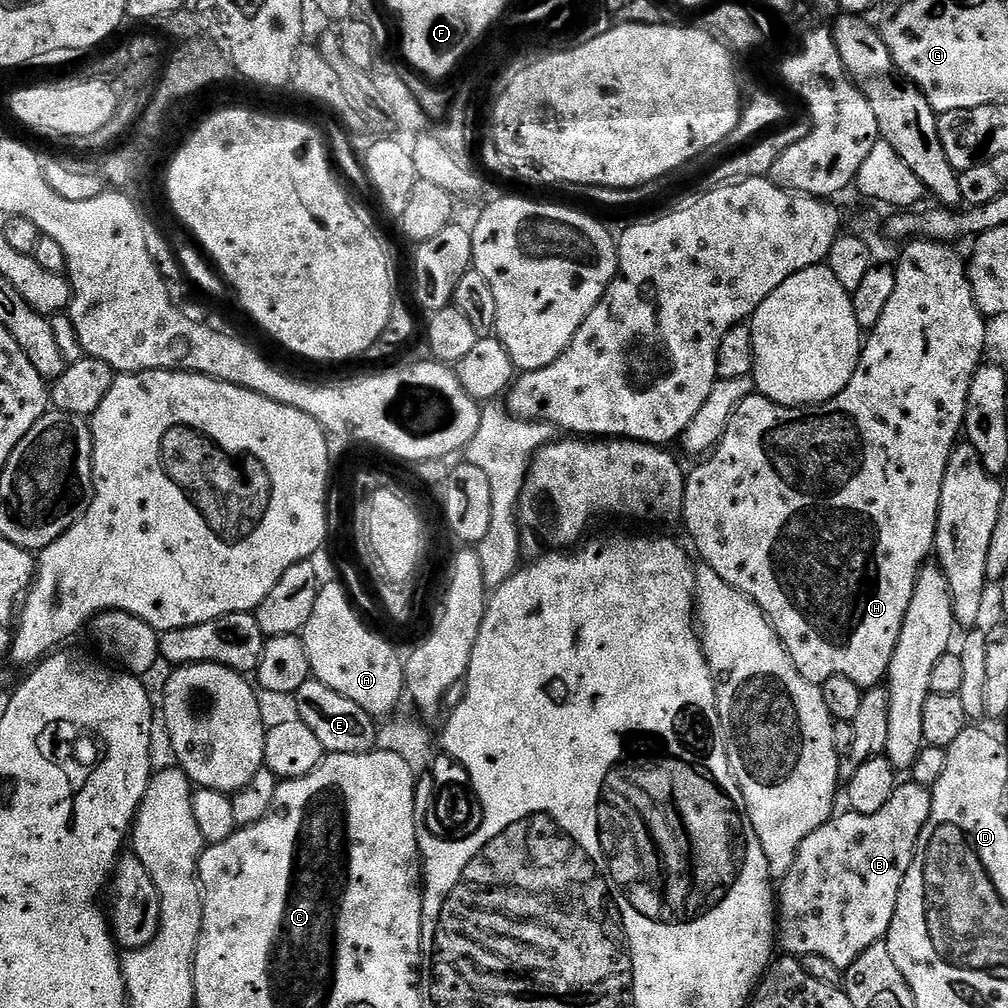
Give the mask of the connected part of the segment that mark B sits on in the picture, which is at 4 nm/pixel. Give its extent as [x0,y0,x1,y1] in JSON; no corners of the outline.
[778,782,932,970]

